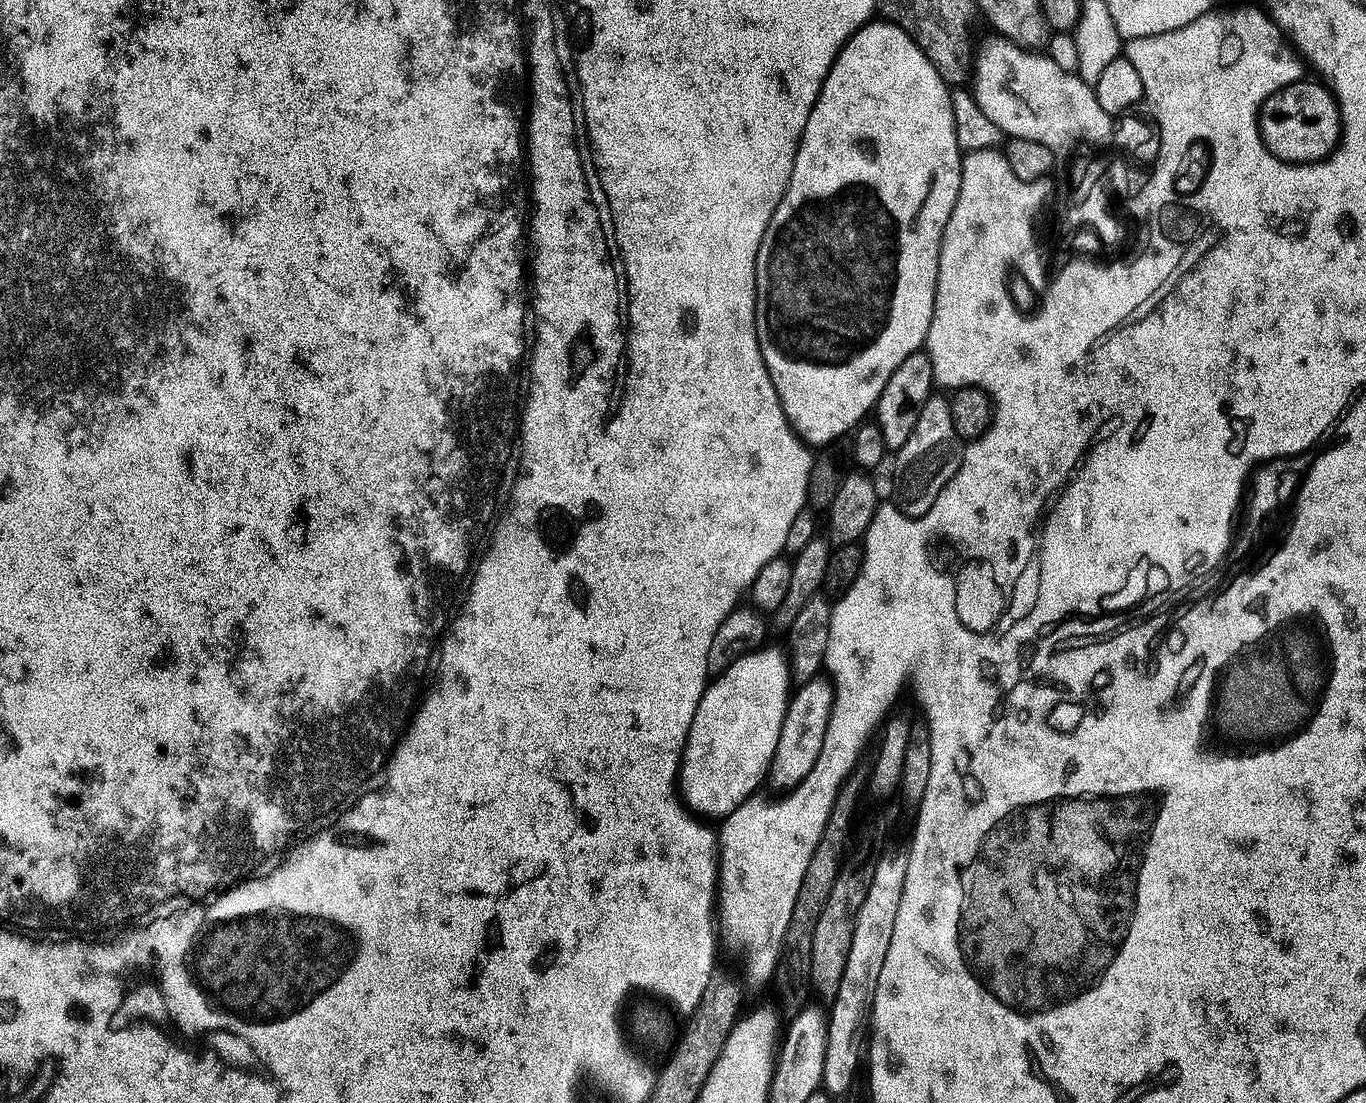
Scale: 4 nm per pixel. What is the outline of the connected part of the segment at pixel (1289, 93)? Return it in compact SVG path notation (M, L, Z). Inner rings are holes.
M1305 78L1299 84L1291 84L1278 94L1271 96L1260 108L1260 137L1270 154L1277 156L1281 164L1321 164L1340 146L1342 125L1340 122L1340 105L1335 95L1323 83L1311 84Z

